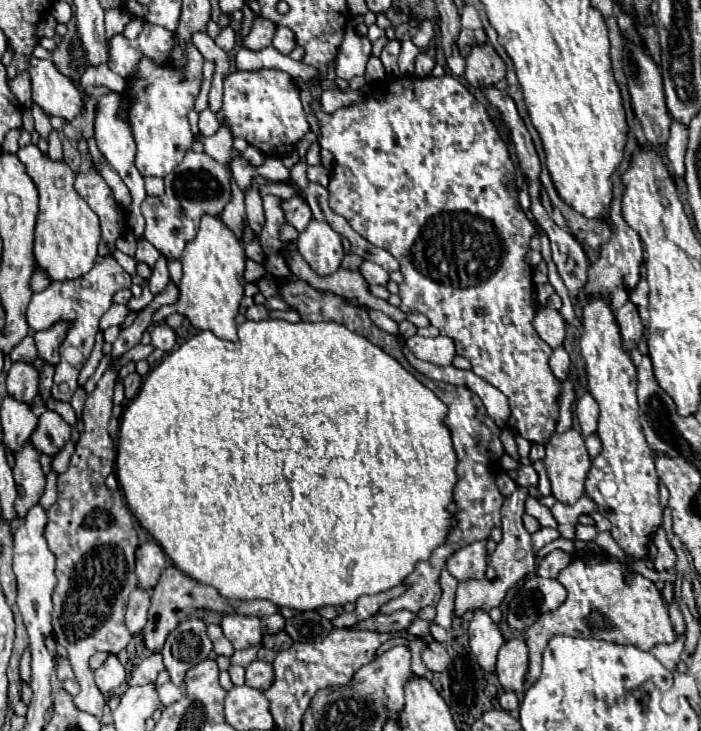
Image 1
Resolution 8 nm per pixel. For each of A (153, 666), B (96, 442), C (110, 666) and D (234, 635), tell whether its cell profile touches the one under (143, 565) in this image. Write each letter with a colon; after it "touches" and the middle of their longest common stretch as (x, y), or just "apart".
A: apart
B: touches (134, 565)
C: apart
D: apart

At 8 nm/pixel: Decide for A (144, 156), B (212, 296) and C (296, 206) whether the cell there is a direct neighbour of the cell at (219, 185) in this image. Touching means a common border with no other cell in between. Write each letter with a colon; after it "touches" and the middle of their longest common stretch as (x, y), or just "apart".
A: touches (178, 164)
B: touches (197, 232)
C: apart

